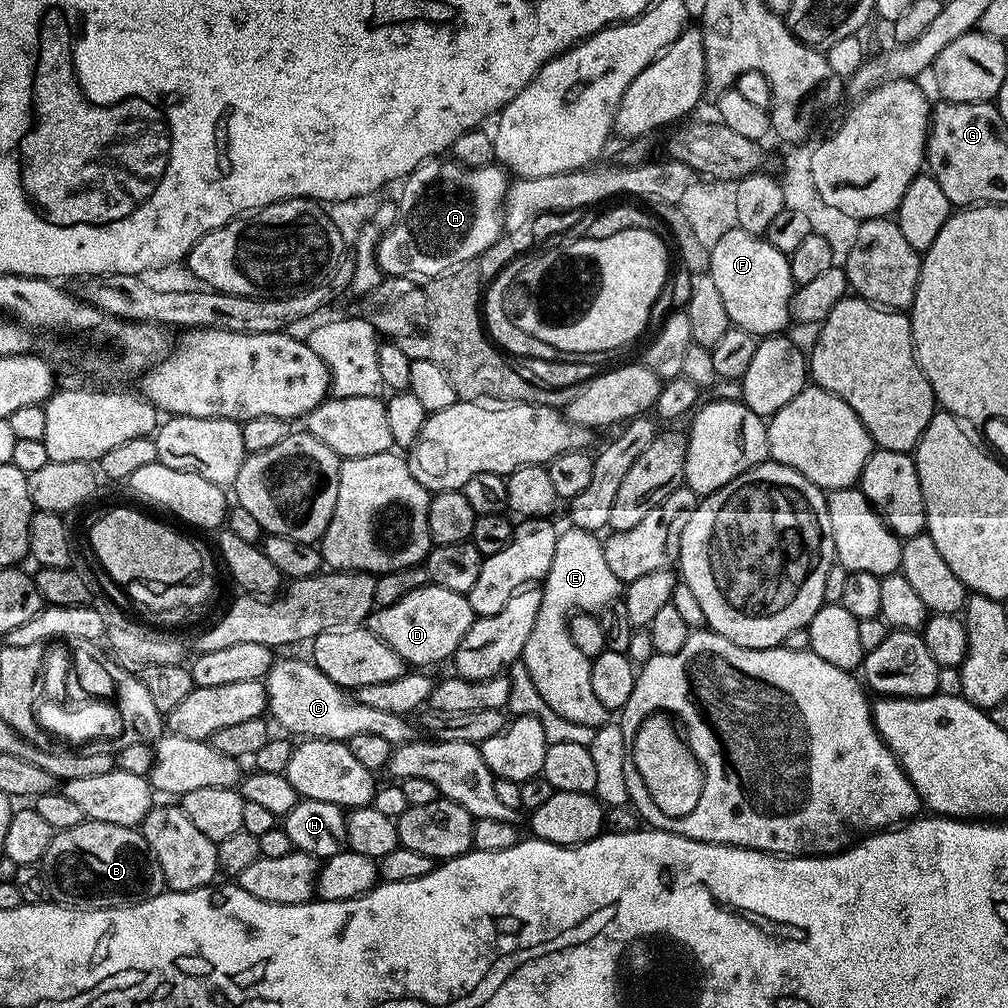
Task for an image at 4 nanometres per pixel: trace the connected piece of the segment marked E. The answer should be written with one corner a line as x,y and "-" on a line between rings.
571,526
565,528
565,532
563,529
556,537
554,562
550,562
548,575
542,581
542,606
538,606
538,618
534,618
534,630
530,630
530,638
526,638
522,659
542,701
555,714
596,730
609,723
610,713
598,702
590,686
592,662
574,646
568,618
573,612
599,613
621,595
622,582
610,571
597,533

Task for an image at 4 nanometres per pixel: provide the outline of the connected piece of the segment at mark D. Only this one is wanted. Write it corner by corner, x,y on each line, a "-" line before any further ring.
429,582
418,590
410,590
406,598
398,598
394,606
376,608
369,614
366,626
378,638
382,638
382,642
386,642
386,646
390,646
390,650
394,650
394,654
398,654
398,658
402,658
405,665
428,666
424,664
440,664
447,656
448,659
455,657
456,648
462,642
462,638
466,638
466,630
470,630
470,626
477,619
465,593
442,590
442,586

